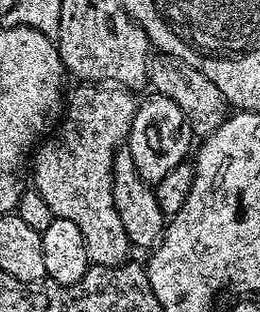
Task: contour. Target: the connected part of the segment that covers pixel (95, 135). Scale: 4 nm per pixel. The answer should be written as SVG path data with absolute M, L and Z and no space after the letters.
M81 82L76 87L73 93L68 93L63 115L55 131L32 157L31 184L39 194L43 194L56 219L75 222L75 226L79 226L83 242L87 242L90 265L119 266L130 259L131 245L127 230L123 230L123 222L119 222L119 210L115 210L115 194L111 194L113 159L118 148L128 141L139 100L133 97L136 95L128 88L102 86L97 82Z

